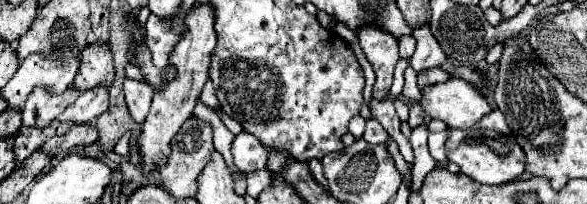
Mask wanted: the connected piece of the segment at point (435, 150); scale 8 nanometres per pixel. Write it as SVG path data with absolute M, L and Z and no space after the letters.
M442 131L442 133L430 133L430 153L436 161L436 169L444 169L448 165L448 157L446 157L446 151L444 151L444 143L448 139L448 131Z

